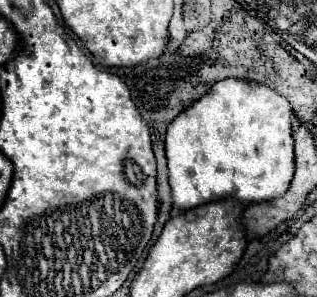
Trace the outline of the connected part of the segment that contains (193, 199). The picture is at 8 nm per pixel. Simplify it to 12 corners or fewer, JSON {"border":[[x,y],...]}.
{"border":[[227,78],[167,128],[173,206],[279,198],[293,110]]}

